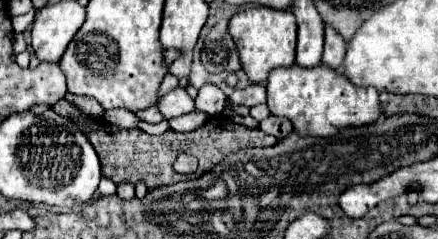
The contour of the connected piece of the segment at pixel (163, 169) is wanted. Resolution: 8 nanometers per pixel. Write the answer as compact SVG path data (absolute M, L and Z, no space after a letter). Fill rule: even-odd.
M62 99L60 103L56 103L52 107L58 115L70 119L72 123L76 123L76 127L84 129L84 135L88 135L88 141L92 143L92 147L96 149L100 163L102 163L102 173L106 179L112 179L116 185L118 183L146 183L148 189L156 189L160 185L172 185L178 181L188 181L188 179L196 179L200 175L204 175L206 171L210 171L216 163L220 163L226 155L238 151L238 149L246 149L246 147L272 147L278 141L272 135L266 135L258 129L248 129L244 125L238 125L234 121L230 121L224 115L216 115L210 117L202 127L198 127L196 131L188 131L188 133L178 133L178 131L166 131L164 135L148 135L140 129L120 129L116 125L110 125L106 121L96 121L94 117L82 113L74 103ZM184 151L188 155L194 155L198 159L198 171L192 175L180 175L174 171L174 161L176 155Z

